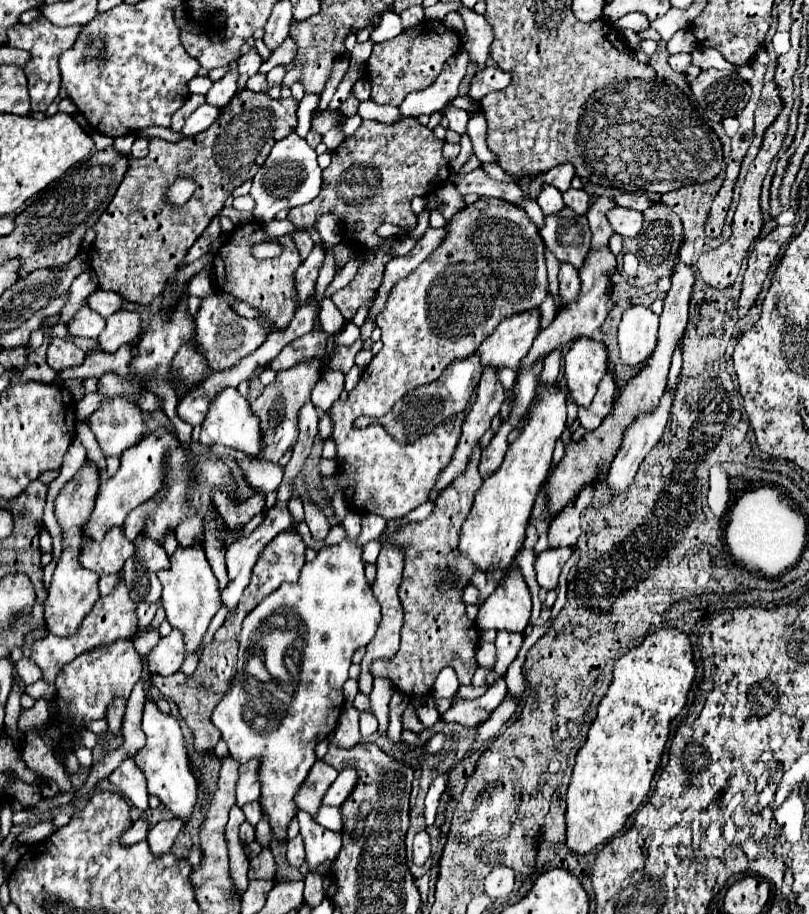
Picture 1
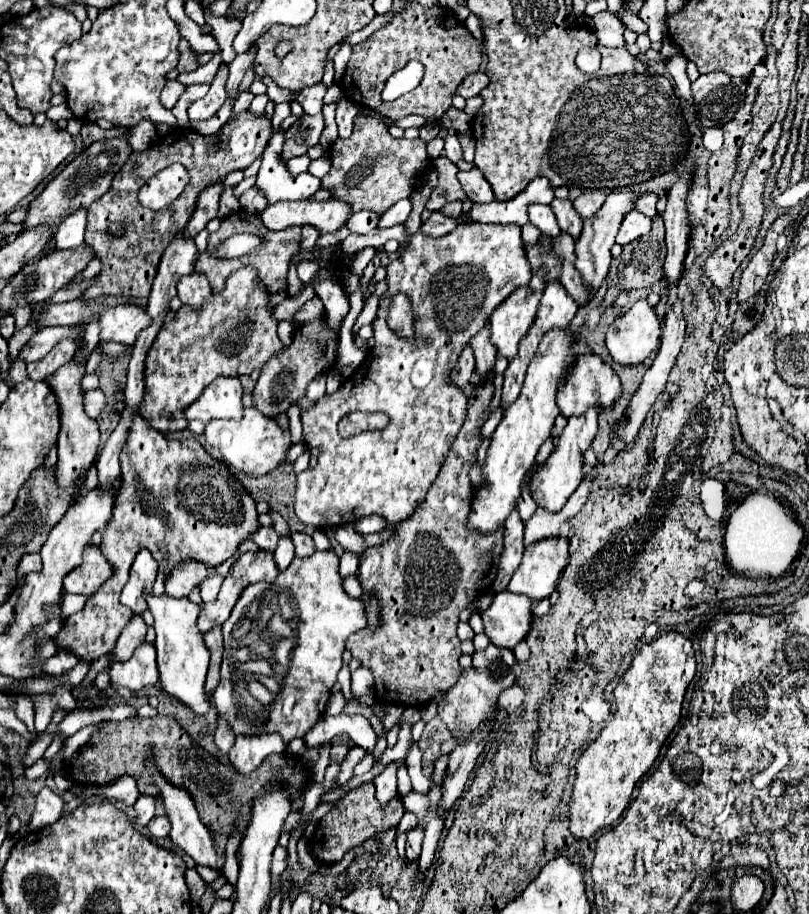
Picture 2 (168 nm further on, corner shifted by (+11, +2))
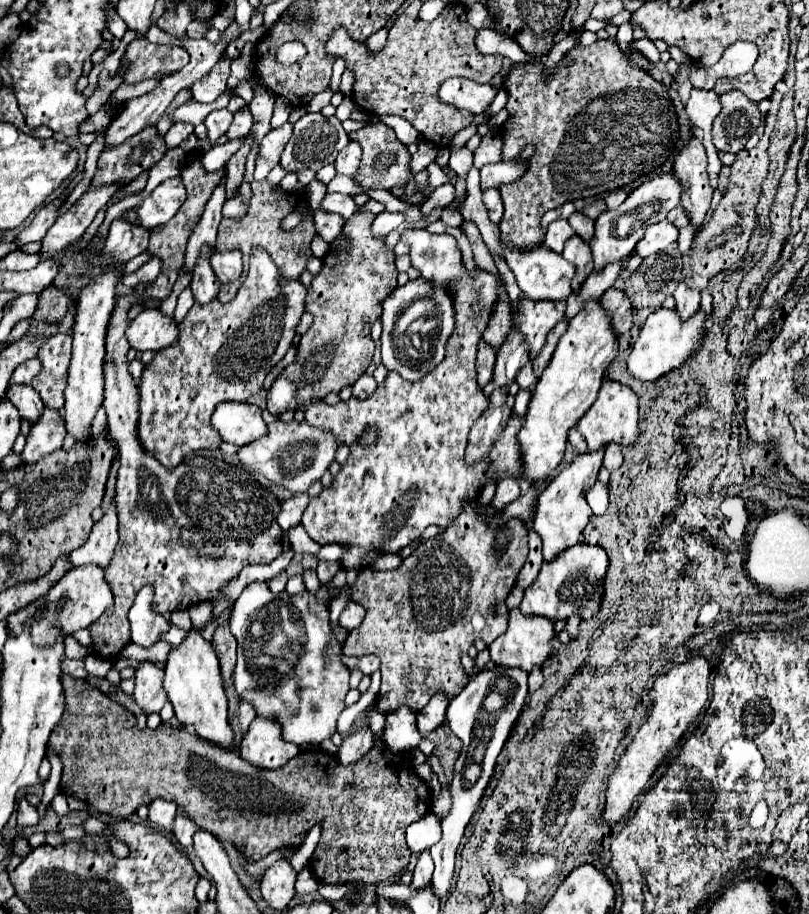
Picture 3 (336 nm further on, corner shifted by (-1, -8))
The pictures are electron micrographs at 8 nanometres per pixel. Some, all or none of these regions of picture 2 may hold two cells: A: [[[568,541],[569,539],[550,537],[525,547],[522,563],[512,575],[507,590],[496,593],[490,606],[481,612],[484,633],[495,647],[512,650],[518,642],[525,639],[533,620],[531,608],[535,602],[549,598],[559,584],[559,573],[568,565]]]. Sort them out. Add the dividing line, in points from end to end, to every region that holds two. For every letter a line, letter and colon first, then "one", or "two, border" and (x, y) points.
A: two, border (507, 590), (527, 595), (534, 602)

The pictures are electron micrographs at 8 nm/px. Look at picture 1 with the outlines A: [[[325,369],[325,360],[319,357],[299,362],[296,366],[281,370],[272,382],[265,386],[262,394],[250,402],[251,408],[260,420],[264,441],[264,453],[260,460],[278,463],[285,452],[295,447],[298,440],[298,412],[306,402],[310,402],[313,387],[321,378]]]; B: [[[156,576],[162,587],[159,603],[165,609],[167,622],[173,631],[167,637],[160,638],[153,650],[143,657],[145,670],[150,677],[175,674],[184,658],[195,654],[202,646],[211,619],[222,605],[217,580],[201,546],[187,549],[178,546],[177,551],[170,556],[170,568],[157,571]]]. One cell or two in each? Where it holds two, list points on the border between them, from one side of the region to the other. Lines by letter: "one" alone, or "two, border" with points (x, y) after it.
A: one
B: two, border (173, 629), (175, 628), (181, 634), (183, 654), (185, 656)

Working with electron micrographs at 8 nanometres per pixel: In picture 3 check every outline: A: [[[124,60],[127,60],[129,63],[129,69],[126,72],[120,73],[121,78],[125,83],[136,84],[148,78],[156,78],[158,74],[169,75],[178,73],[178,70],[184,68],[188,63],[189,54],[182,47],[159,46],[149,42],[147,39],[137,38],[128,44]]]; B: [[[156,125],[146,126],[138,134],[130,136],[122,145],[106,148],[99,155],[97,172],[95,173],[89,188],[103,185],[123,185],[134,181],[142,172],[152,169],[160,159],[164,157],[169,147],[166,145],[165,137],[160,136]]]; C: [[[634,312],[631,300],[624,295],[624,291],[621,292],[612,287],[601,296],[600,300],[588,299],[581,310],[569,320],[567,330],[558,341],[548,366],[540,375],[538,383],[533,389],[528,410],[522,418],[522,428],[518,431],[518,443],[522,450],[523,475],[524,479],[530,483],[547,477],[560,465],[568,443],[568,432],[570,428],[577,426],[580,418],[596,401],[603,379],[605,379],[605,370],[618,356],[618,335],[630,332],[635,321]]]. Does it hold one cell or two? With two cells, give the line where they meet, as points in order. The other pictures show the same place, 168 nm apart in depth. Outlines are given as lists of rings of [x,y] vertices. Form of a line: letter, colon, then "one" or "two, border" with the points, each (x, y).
A: one
B: one
C: two, border (600, 300), (602, 309), (610, 318), (610, 324), (617, 335)

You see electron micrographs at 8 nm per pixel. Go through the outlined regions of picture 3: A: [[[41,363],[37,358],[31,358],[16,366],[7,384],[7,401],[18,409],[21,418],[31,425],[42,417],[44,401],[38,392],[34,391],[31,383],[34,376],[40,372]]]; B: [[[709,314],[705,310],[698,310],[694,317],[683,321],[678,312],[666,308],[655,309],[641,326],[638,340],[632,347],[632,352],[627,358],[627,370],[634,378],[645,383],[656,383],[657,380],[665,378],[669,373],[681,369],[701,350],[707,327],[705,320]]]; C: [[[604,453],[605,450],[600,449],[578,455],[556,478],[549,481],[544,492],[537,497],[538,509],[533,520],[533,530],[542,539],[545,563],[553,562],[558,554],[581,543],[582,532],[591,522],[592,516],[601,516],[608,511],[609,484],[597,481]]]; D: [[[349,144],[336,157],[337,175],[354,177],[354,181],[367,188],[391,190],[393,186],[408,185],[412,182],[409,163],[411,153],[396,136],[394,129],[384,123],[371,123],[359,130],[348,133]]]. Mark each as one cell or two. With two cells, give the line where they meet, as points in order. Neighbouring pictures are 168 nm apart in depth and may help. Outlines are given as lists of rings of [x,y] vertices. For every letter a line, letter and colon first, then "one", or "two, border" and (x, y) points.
A: two, border (30, 384), (21, 383), (13, 385), (6, 391)
B: one
C: two, border (596, 480), (585, 492), (585, 500), (593, 515)
D: two, border (350, 140), (354, 140), (361, 147), (361, 158), (354, 176)

